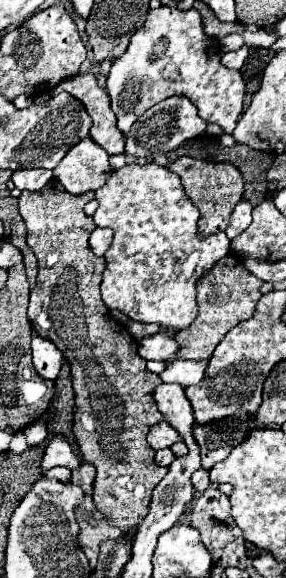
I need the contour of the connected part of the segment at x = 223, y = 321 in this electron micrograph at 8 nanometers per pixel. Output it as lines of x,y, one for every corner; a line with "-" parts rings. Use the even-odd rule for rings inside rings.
230,252
224,258
220,258
212,270
208,270
200,280
198,280
198,316
196,320
180,330
174,340
178,342
178,352
176,360
202,360
210,358
214,348
222,342
228,330
232,330
236,324
248,320
254,314
254,308
262,296
260,286
264,282
260,278
254,278
252,272
246,270
242,260

